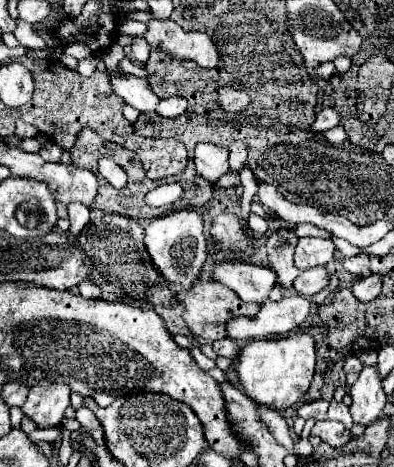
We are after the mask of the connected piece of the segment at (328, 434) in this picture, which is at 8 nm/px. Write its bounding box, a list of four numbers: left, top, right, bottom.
[311,420,351,448]

